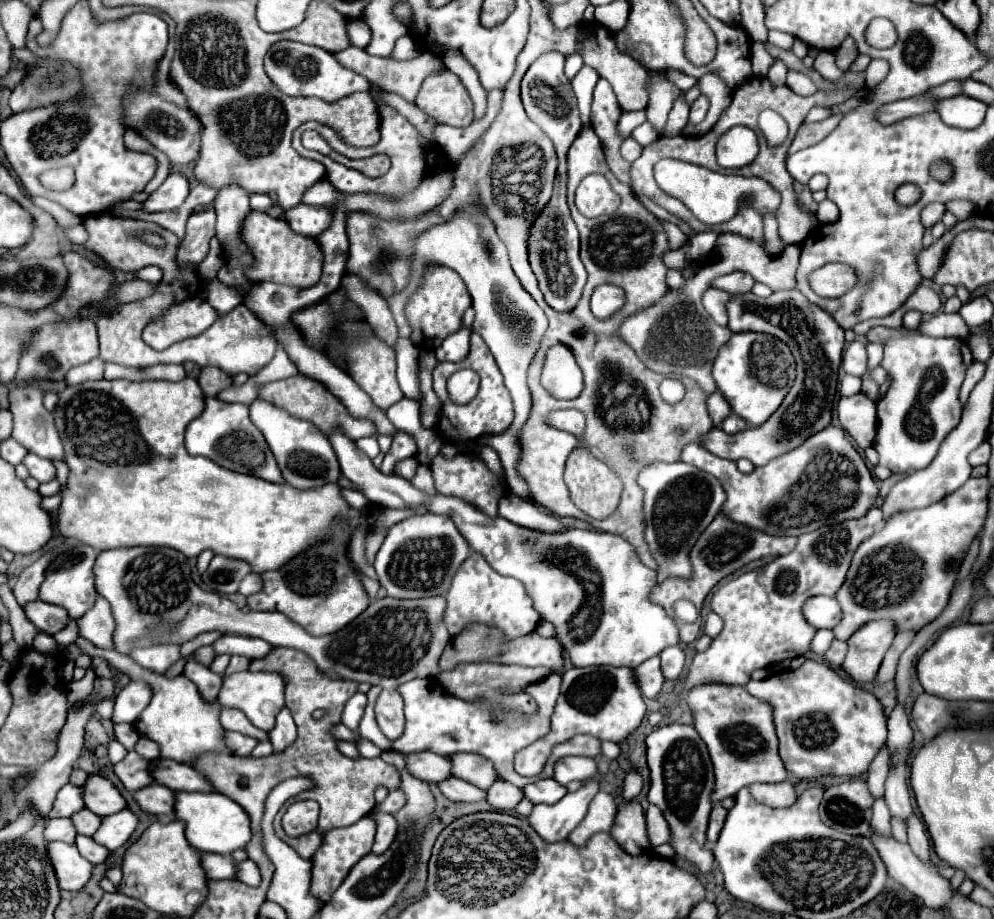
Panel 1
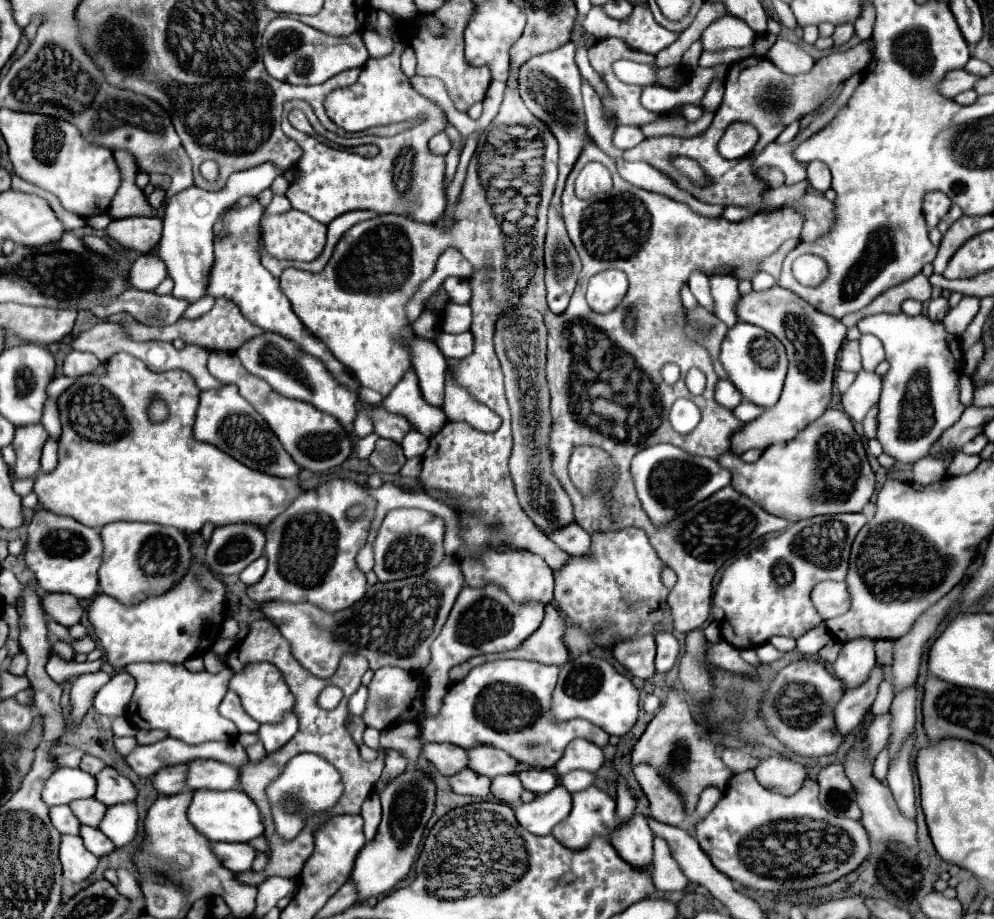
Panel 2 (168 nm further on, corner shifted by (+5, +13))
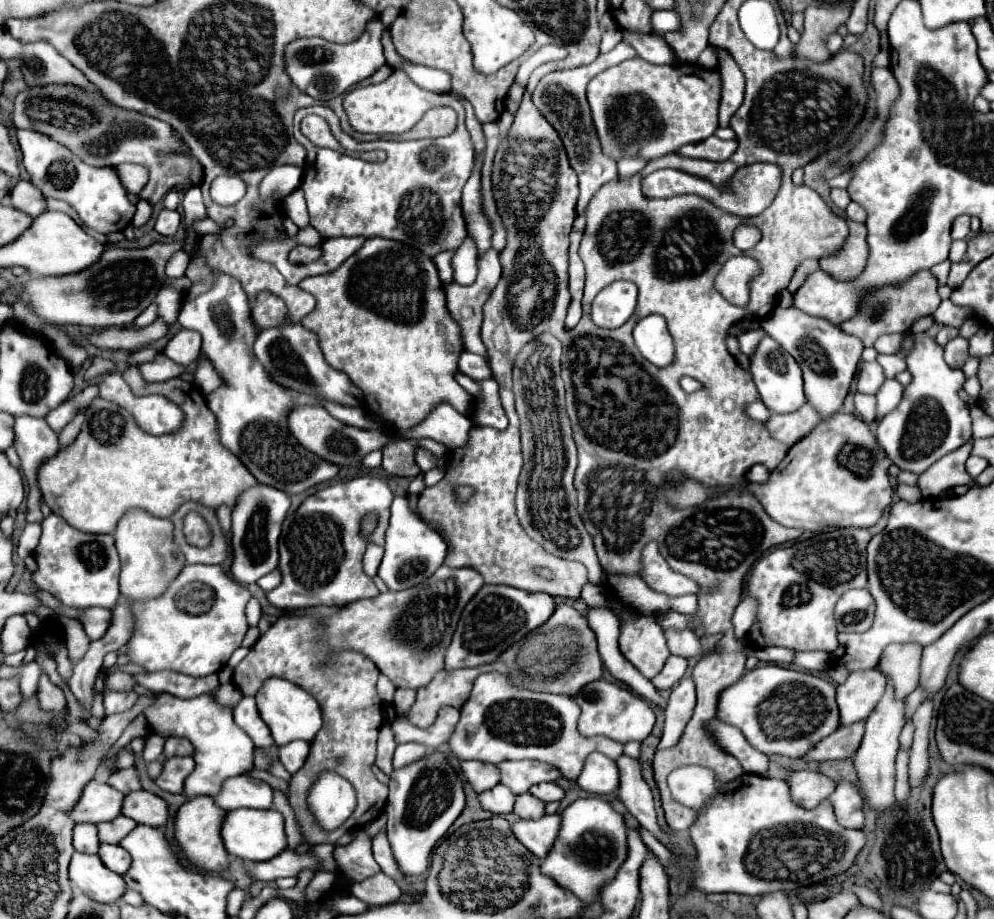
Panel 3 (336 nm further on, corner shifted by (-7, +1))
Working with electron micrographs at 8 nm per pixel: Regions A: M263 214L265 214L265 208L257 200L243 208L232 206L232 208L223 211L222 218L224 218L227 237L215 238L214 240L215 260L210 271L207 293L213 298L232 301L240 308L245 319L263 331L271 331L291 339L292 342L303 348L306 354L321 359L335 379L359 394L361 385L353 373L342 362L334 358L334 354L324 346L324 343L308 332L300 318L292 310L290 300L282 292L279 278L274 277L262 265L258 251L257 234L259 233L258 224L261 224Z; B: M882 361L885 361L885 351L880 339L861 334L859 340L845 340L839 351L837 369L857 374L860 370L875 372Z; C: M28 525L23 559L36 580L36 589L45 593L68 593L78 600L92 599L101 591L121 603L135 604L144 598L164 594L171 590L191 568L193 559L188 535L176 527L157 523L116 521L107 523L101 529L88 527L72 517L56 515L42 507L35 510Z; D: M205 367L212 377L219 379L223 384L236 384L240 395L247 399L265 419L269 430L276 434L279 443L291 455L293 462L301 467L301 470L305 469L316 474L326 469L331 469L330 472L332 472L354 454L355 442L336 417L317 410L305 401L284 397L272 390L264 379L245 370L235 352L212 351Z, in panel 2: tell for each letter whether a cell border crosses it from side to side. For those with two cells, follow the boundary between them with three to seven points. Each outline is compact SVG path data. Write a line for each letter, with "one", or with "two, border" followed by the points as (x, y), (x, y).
A: one
B: two, border (859, 340), (858, 349), (863, 369)
C: two, border (100, 529), (99, 535), (103, 547), (102, 558), (98, 567), (98, 588), (100, 590)
D: one

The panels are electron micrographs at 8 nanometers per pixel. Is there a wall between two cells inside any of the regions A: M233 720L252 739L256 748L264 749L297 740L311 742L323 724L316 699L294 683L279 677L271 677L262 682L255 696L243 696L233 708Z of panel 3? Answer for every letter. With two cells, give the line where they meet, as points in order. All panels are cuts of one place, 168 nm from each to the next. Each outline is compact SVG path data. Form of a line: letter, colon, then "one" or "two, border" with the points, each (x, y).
A: two, border (255, 696), (254, 700), (259, 717), (267, 726), (275, 744)

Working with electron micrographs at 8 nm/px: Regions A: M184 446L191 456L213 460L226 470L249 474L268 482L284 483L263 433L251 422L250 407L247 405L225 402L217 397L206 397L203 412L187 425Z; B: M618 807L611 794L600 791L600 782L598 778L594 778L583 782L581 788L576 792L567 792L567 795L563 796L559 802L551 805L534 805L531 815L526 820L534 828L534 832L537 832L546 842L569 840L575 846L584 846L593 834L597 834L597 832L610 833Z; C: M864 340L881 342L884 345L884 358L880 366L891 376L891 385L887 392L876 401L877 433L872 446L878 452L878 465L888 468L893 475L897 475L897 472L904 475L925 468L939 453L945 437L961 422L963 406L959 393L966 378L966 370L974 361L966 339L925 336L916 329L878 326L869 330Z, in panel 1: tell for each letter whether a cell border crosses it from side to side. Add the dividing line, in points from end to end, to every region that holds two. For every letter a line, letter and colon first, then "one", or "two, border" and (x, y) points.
A: one
B: two, border (600, 791), (588, 803), (585, 815), (568, 834), (566, 839)
C: one

